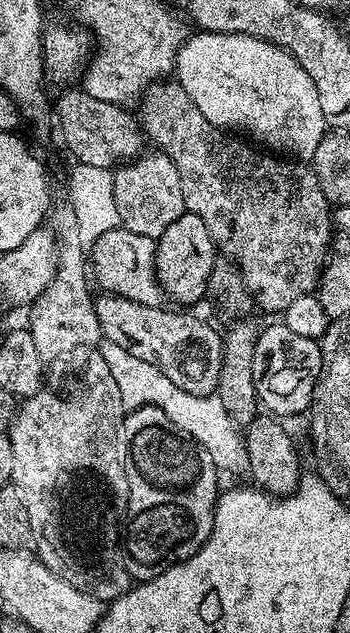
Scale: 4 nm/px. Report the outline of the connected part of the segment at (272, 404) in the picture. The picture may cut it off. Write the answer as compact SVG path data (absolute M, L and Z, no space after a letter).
M282 321L258 332L256 357L252 361L254 388L258 402L270 415L298 415L307 410L312 401L314 386L322 368L322 349L315 340L292 333Z

